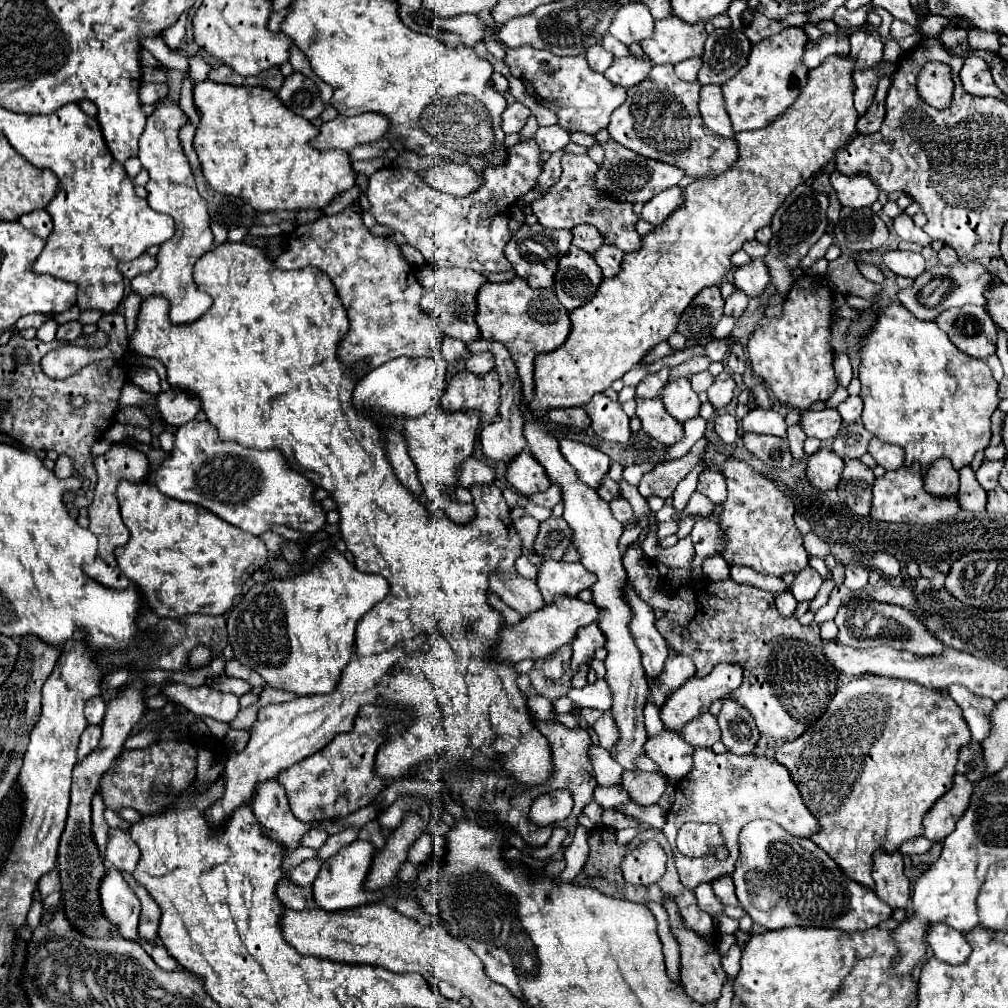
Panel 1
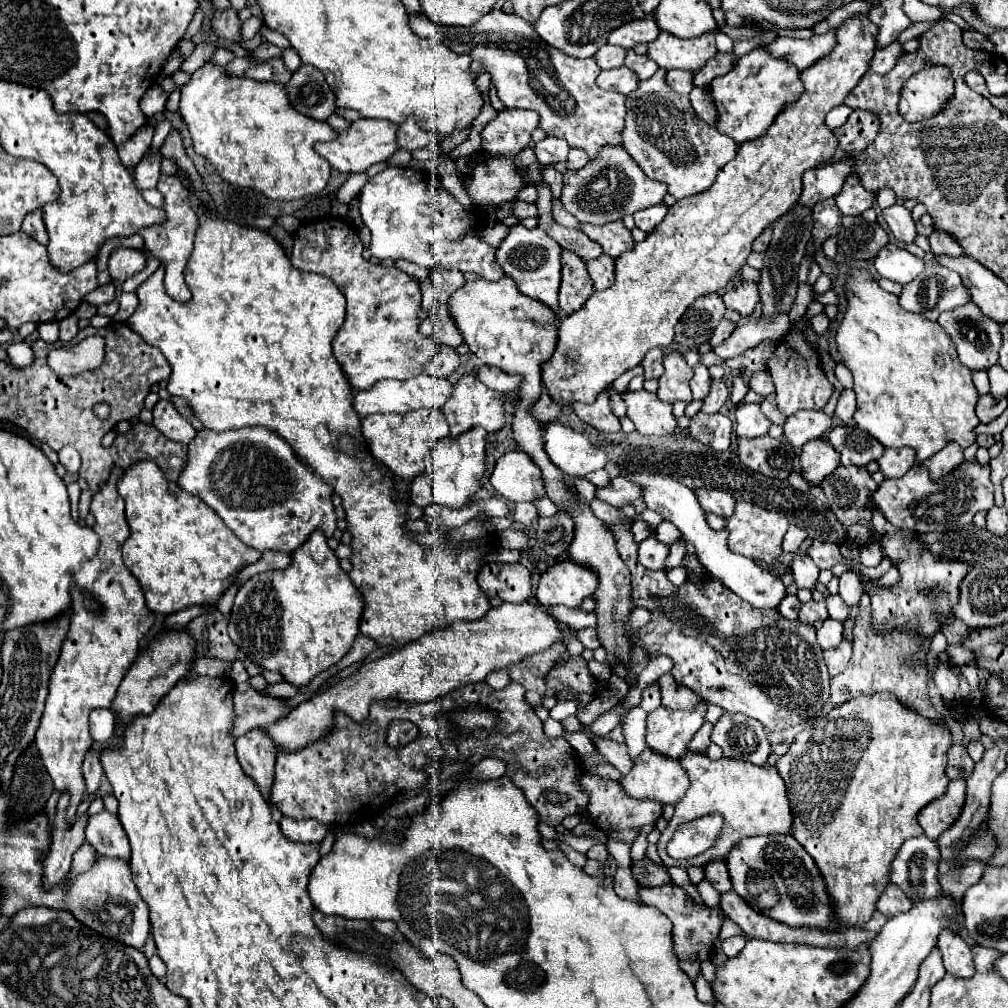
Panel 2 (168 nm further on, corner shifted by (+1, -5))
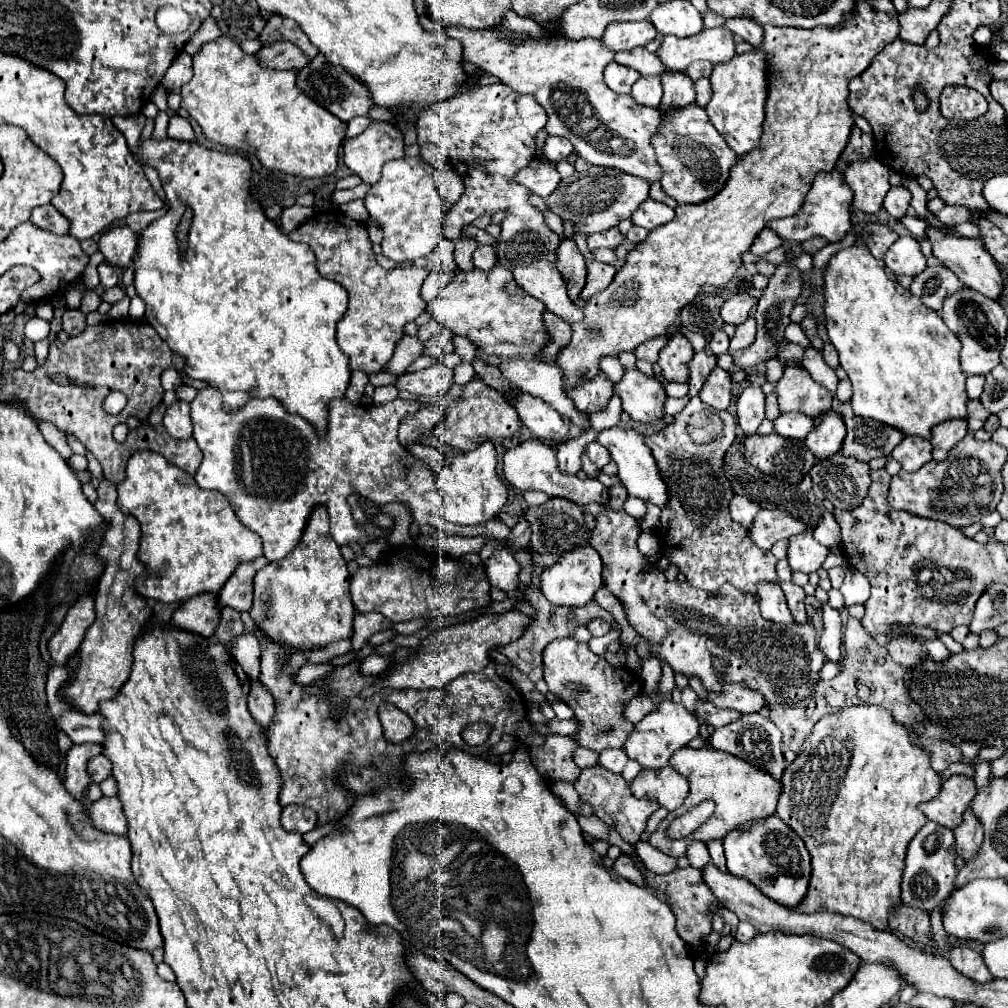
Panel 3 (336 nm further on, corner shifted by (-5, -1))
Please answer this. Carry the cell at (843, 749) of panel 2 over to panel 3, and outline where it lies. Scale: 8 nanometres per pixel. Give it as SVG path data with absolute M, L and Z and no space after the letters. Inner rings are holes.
M853 706L853 708L843 708L831 716L825 716L823 720L819 720L813 728L813 732L807 736L807 740L803 742L803 748L797 756L795 762L791 762L781 778L781 786L783 792L779 796L779 806L777 806L777 816L789 824L805 842L809 854L811 854L811 886L807 890L807 896L803 900L803 904L799 904L799 908L791 908L795 912L803 912L803 914L813 914L813 912L835 912L835 914L843 914L843 916L855 916L861 918L863 922L873 924L875 930L887 930L887 922L889 922L889 914L895 912L895 908L901 904L901 874L903 874L903 864L905 864L905 852L909 842L913 840L913 836L919 832L919 828L925 826L927 818L923 814L915 814L915 808L925 802L931 800L933 796L939 794L941 790L941 778L939 774L931 768L929 764L929 752L917 748L911 744L911 732L905 726L899 726L897 722L891 720L891 714L881 708L881 706Z

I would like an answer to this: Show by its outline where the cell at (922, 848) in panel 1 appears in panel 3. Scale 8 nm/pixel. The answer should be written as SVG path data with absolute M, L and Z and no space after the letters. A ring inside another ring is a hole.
M927 822L911 840L907 848L905 858L905 870L903 870L903 882L901 882L901 898L907 902L907 906L919 908L927 914L931 914L955 888L955 836L951 828L943 828L941 824Z

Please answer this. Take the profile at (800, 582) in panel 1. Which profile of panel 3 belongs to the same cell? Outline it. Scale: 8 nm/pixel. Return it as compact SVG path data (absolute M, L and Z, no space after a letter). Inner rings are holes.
M799 534L789 538L789 548L787 548L787 560L791 570L799 572L817 572L823 564L823 560L829 556L829 548L821 546L813 534Z

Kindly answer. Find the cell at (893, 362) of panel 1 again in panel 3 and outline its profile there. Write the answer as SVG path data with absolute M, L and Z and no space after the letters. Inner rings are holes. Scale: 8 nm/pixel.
M863 246L839 250L831 256L823 270L823 294L827 336L839 352L839 364L851 380L851 406L855 416L879 420L899 428L907 436L923 436L925 440L931 438L933 426L951 418L967 416L967 376L959 364L959 338L943 324L935 310L927 308L917 296L909 292L909 288L899 286L897 276L887 270L883 260L873 258Z

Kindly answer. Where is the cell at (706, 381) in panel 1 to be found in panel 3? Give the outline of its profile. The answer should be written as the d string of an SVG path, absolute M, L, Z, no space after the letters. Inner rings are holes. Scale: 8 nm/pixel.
M695 352L689 366L689 398L699 394L705 378L711 374L711 370L717 366L717 358L709 352Z

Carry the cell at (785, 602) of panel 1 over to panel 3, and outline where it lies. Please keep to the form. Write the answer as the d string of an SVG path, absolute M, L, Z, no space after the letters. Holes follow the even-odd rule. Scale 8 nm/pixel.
M781 582L781 588L783 588L783 592L785 592L785 598L787 598L787 604L789 604L789 610L791 610L793 618L795 618L795 622L805 624L805 622L807 622L805 604L803 604L803 600L805 600L805 596L807 596L805 590L803 590L801 586L793 584L793 582Z

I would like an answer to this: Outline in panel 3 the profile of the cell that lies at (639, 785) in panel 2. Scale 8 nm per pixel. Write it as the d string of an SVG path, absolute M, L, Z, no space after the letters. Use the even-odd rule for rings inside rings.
M671 766L661 770L641 770L631 782L631 792L639 798L657 800L663 808L677 810L689 794L689 782Z

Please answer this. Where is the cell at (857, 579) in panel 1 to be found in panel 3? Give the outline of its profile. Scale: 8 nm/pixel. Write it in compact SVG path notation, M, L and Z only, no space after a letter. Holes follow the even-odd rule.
M855 568L845 570L845 580L841 584L841 594L845 598L845 606L865 604L869 600L869 580Z

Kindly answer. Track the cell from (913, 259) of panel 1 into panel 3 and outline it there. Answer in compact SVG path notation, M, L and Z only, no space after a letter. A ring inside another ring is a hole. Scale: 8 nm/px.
M901 236L885 254L885 264L889 270L899 274L917 276L927 266L925 256L919 250L919 242L913 236Z

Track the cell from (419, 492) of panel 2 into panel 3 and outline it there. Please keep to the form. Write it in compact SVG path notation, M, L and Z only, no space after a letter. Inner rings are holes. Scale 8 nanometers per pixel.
M413 443L407 448L415 457L429 464L429 466L431 466L435 472L439 472L439 468L441 468L441 464L443 464L443 454L441 454L437 448L419 443Z

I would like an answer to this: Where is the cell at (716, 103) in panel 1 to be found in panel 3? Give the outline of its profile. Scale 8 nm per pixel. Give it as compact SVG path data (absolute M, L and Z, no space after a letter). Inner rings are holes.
M699 78L697 82L695 82L695 92L697 92L697 100L695 100L695 104L699 104L699 106L707 106L707 102L711 100L711 86L709 86L709 78Z

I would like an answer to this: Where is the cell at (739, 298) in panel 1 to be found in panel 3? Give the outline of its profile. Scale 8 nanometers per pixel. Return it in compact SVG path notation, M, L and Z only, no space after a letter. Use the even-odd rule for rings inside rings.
M717 330L717 332L713 334L711 342L709 342L709 348L711 348L711 352L713 352L715 356L727 352L727 350L729 350L729 336L727 336L723 330Z

